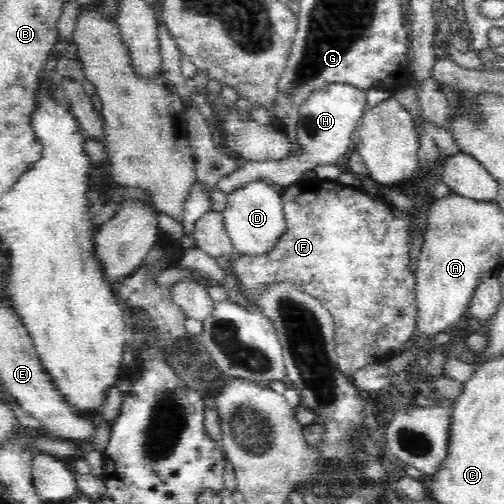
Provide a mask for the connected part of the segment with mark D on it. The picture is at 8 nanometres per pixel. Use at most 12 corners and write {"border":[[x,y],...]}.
{"border":[[250,181],[227,196],[235,259],[267,255],[287,231],[281,193]]}

